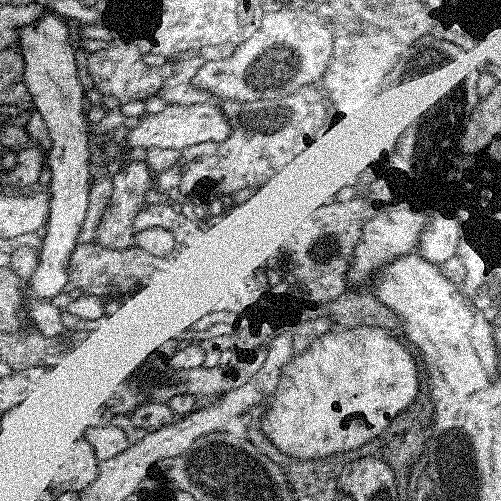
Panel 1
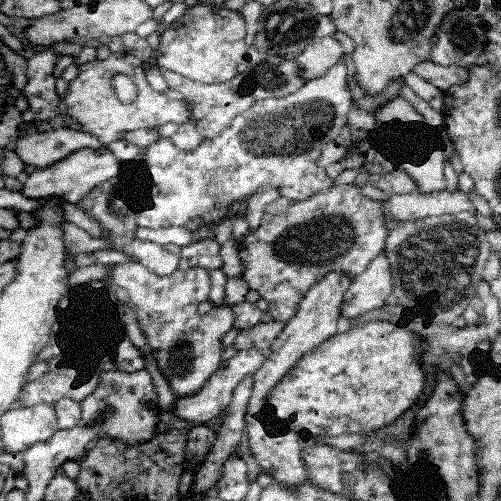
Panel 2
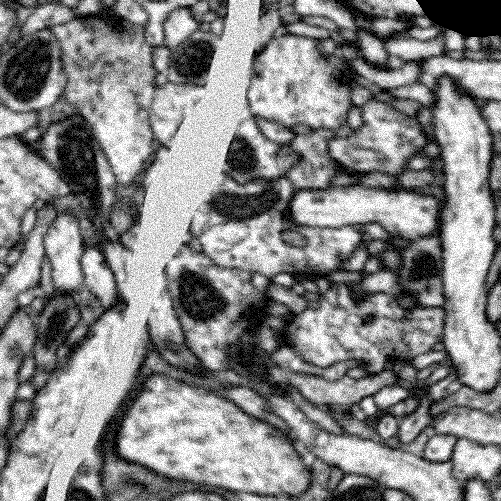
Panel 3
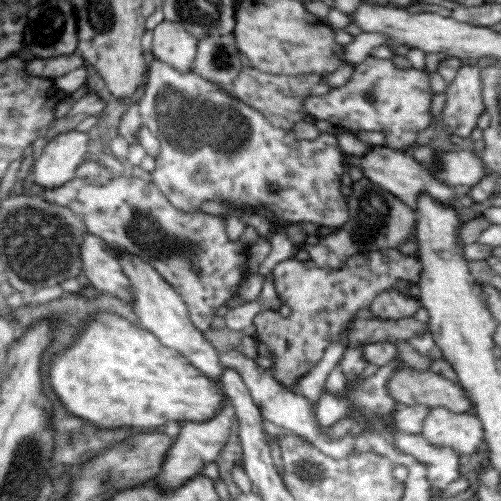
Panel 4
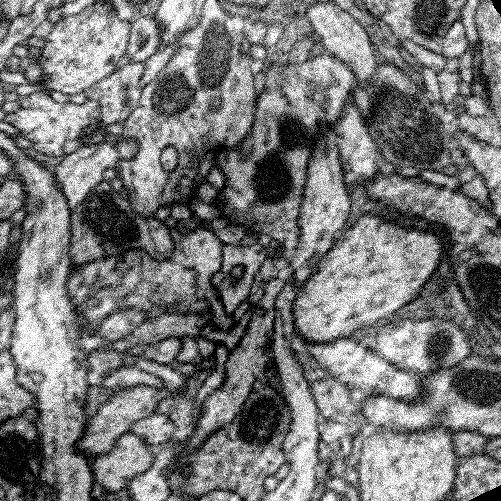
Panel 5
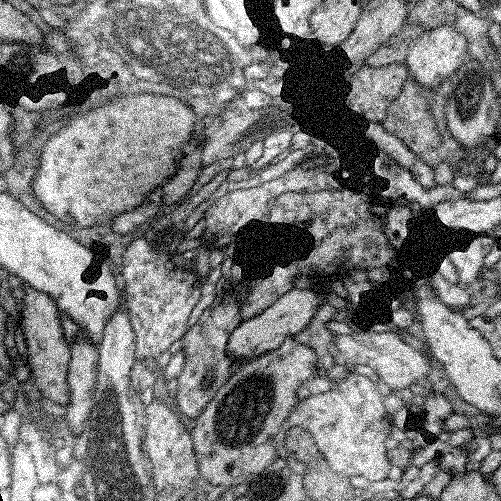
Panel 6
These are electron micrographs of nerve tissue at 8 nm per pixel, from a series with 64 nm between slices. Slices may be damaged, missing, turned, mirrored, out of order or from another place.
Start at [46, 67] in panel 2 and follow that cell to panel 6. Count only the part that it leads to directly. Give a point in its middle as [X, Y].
[452, 294]

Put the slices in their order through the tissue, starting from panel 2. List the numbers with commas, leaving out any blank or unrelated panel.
2, 4, 5, 3, 1, 6

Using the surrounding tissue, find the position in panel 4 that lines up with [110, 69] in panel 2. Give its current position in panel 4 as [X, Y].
[390, 75]

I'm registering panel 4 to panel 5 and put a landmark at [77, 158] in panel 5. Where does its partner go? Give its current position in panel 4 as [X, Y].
[381, 151]

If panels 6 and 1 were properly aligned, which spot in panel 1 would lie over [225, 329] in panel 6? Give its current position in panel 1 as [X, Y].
[235, 150]

